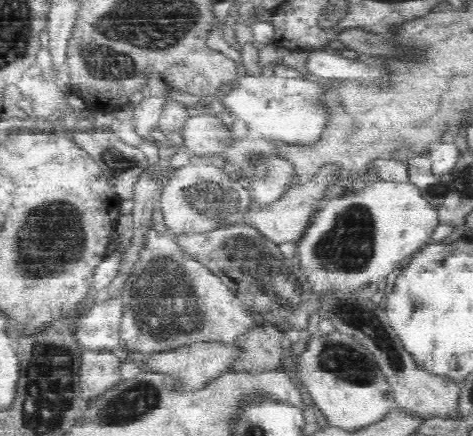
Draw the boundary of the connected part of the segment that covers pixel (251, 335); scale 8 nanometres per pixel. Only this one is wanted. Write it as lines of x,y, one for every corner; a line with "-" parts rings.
255,323
252,330
235,341
237,345
243,345
245,352
232,370
265,372
280,366
281,358
286,354
282,344
285,337
285,330
277,323

